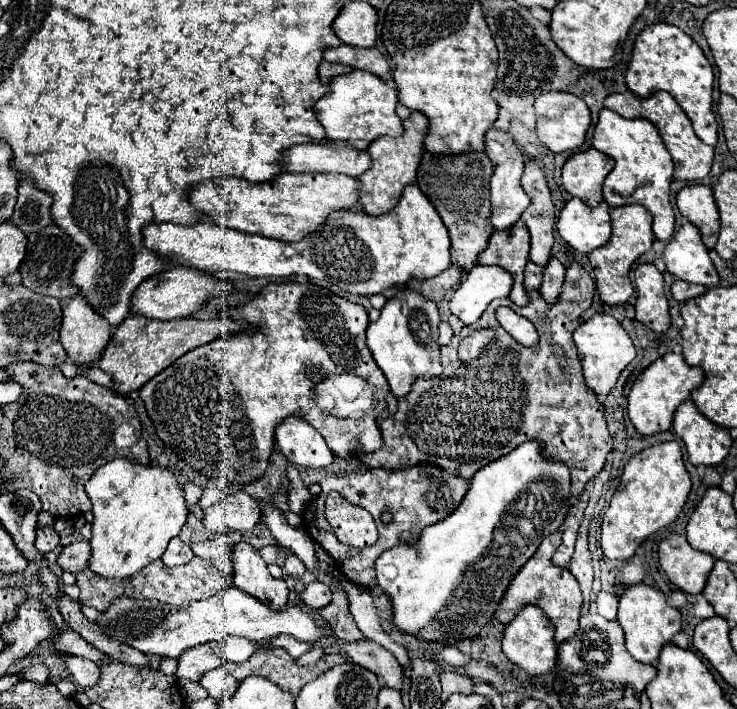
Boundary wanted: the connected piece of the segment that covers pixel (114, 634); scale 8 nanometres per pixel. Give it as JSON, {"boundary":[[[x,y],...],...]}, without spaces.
{"boundary":[[[227,587],[221,593],[185,605],[183,609],[163,605],[161,601],[119,597],[109,605],[107,611],[99,615],[99,627],[107,637],[115,641],[123,641],[145,655],[159,655],[159,657],[173,657],[173,659],[177,659],[183,651],[195,645],[203,645],[209,641],[221,643],[229,635],[245,637],[253,643],[263,643],[277,635],[293,635],[299,641],[313,643],[329,629],[327,625],[323,625],[323,621],[313,621],[307,609],[301,609],[299,605],[291,605],[291,607],[287,605],[275,611],[267,603],[257,601],[255,597],[243,593],[237,587]]]}

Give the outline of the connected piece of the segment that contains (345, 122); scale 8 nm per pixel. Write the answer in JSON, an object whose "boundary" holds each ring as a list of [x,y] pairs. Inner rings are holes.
{"boundary":[[[351,71],[329,83],[329,93],[315,103],[315,113],[327,131],[327,141],[347,141],[349,145],[365,151],[377,137],[399,137],[403,133],[401,119],[395,113],[397,103],[399,99],[395,87],[367,71]]]}

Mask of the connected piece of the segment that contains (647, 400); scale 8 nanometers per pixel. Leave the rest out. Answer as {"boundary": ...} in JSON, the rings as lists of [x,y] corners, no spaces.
{"boundary":[[[667,353],[653,361],[633,383],[629,391],[629,419],[635,429],[643,435],[655,435],[661,431],[669,431],[673,423],[675,409],[689,397],[693,389],[697,389],[705,379],[701,367],[691,367],[679,353]]]}

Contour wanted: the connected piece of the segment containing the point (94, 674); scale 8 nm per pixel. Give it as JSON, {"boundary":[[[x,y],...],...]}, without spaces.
{"boundary":[[[65,655],[63,661],[67,663],[75,683],[83,689],[91,687],[91,685],[97,685],[99,683],[99,667],[89,661],[89,659],[81,659],[81,657],[73,657],[73,655]]]}

